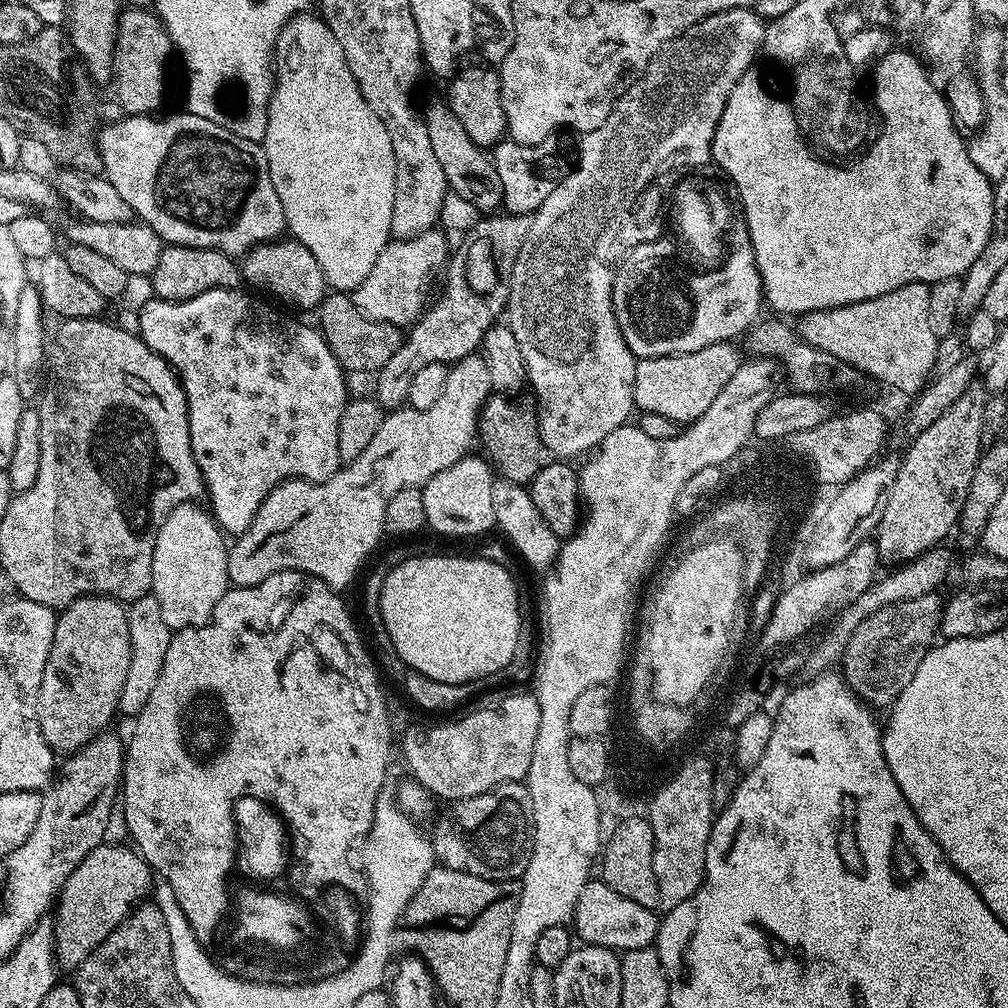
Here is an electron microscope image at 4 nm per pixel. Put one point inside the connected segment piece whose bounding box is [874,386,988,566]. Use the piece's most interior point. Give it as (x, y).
(930, 485)

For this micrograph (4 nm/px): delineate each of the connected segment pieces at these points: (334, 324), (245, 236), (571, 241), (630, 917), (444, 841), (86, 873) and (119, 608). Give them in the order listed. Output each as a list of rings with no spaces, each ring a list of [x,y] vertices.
[[[337,291],[329,293],[320,305],[318,315],[320,315],[318,326],[324,335],[324,340],[330,346],[331,352],[341,367],[349,373],[369,372],[372,374],[379,371],[400,349],[404,341],[404,332],[399,325],[368,318],[358,310],[357,304],[347,293]]]
[[[199,111],[176,112],[173,116],[129,116],[99,129],[96,145],[104,163],[103,175],[122,194],[122,202],[143,223],[159,234],[165,245],[181,244],[187,248],[209,248],[233,258],[260,244],[281,239],[286,225],[278,190],[270,178],[263,143],[234,134],[216,120],[204,118]]]
[[[752,8],[722,10],[722,14],[710,14],[710,18],[702,18],[702,22],[690,26],[690,30],[686,30],[681,36],[670,41],[648,63],[647,70],[624,91],[623,96],[612,107],[610,118],[606,118],[606,122],[602,122],[602,126],[585,132],[579,137],[580,161],[577,162],[576,169],[573,172],[571,169],[561,180],[559,186],[556,187],[554,194],[550,194],[550,198],[546,198],[546,202],[542,202],[542,206],[537,212],[531,213],[532,221],[528,227],[528,233],[522,242],[522,250],[518,250],[518,258],[514,262],[510,273],[506,323],[518,342],[520,357],[524,360],[527,383],[531,387],[532,384],[536,387],[536,396],[540,399],[541,406],[548,411],[544,416],[544,421],[541,419],[538,424],[542,448],[545,453],[553,452],[556,455],[553,457],[556,458],[572,458],[568,456],[580,455],[580,457],[583,457],[585,454],[599,448],[602,438],[606,438],[606,434],[610,434],[610,430],[618,430],[618,426],[629,423],[631,416],[628,415],[634,412],[636,402],[634,398],[634,374],[636,373],[637,357],[635,355],[632,356],[633,345],[624,340],[622,338],[622,330],[618,330],[618,322],[614,318],[614,306],[612,305],[612,287],[614,286],[616,270],[620,267],[620,261],[632,249],[642,246],[651,240],[658,239],[662,235],[662,222],[626,222],[624,228],[622,228],[622,222],[618,222],[620,216],[624,214],[622,206],[628,204],[634,188],[640,188],[644,184],[644,180],[648,180],[652,176],[652,172],[668,156],[672,156],[674,152],[682,150],[688,156],[686,158],[686,166],[689,170],[703,169],[700,167],[712,160],[712,143],[714,142],[714,134],[718,130],[718,122],[722,118],[722,110],[726,110],[726,102],[730,98],[730,90],[734,90],[734,86],[738,86],[742,74],[746,74],[755,65],[752,63],[756,60],[756,52],[758,56],[764,46],[765,27],[765,21],[761,20],[758,13]]]
[[[592,878],[582,890],[582,894],[578,894],[571,923],[576,924],[574,936],[580,944],[602,946],[623,954],[655,945],[661,922],[661,917],[656,915],[653,909],[638,906],[638,902],[630,902],[630,898],[622,898],[622,894],[605,884],[603,879]]]
[[[523,783],[499,784],[486,790],[486,794],[457,800],[445,808],[448,809],[441,814],[436,829],[430,832],[432,851],[443,867],[462,870],[466,874],[474,874],[487,880],[516,880],[523,877],[532,853],[532,836],[536,833],[534,806]]]
[[[99,844],[66,878],[55,905],[56,962],[61,969],[75,970],[96,947],[122,923],[129,912],[153,891],[154,873],[135,847]]]
[[[83,596],[78,598],[74,603],[69,604],[57,615],[56,629],[54,630],[54,642],[50,646],[50,658],[46,662],[46,670],[42,674],[42,686],[40,687],[40,709],[38,718],[40,719],[40,729],[46,738],[46,742],[57,753],[71,754],[84,747],[92,741],[95,736],[101,735],[104,728],[112,720],[112,715],[117,715],[120,706],[120,695],[122,686],[126,682],[126,673],[130,670],[130,630],[128,629],[128,614],[125,605],[118,600],[112,600],[108,596]]]

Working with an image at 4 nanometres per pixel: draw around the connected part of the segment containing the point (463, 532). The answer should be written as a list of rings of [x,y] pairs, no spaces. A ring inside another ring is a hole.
[[[483,455],[463,456],[454,466],[446,466],[422,485],[422,502],[426,505],[427,527],[440,536],[480,536],[496,528],[494,514],[494,472]]]

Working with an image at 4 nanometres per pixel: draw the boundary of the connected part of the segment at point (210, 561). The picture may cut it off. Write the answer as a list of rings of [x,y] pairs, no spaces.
[[[193,502],[178,506],[162,522],[154,542],[151,595],[158,598],[162,609],[162,622],[173,633],[184,628],[197,628],[212,618],[214,606],[228,593],[228,549],[225,533],[212,519],[211,511],[200,509]]]

